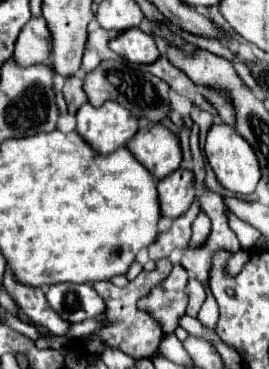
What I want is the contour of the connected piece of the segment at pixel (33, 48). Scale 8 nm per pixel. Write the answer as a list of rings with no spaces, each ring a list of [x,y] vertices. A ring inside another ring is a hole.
[[[30,18],[18,36],[18,50],[22,56],[16,56],[18,64],[40,64],[50,58],[52,52],[52,32],[44,18]]]

